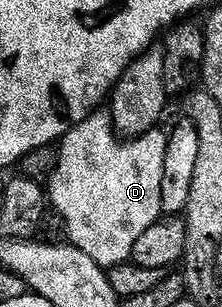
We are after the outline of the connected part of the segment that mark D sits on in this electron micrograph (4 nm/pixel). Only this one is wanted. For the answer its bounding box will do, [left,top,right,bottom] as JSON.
[49,110,167,270]

